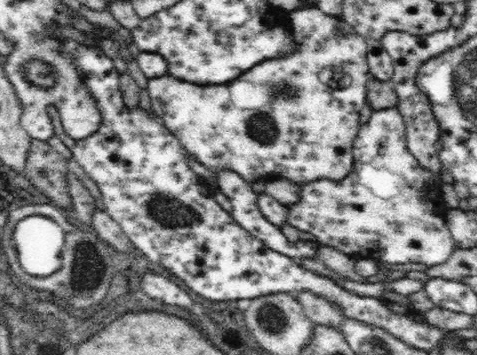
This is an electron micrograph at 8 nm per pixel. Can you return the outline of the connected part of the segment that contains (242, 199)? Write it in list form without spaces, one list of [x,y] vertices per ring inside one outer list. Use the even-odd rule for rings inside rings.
[[[223,169],[216,173],[216,178],[220,190],[229,198],[232,204],[232,217],[245,228],[245,230],[248,230],[254,238],[261,240],[271,250],[287,255],[296,261],[305,257],[315,258],[318,251],[318,244],[315,242],[298,240],[293,245],[289,245],[289,240],[282,234],[281,228],[269,222],[269,220],[265,218],[265,215],[261,213],[258,207],[258,194],[251,189],[251,184],[245,181],[243,177],[239,176],[239,173],[231,169]]]

